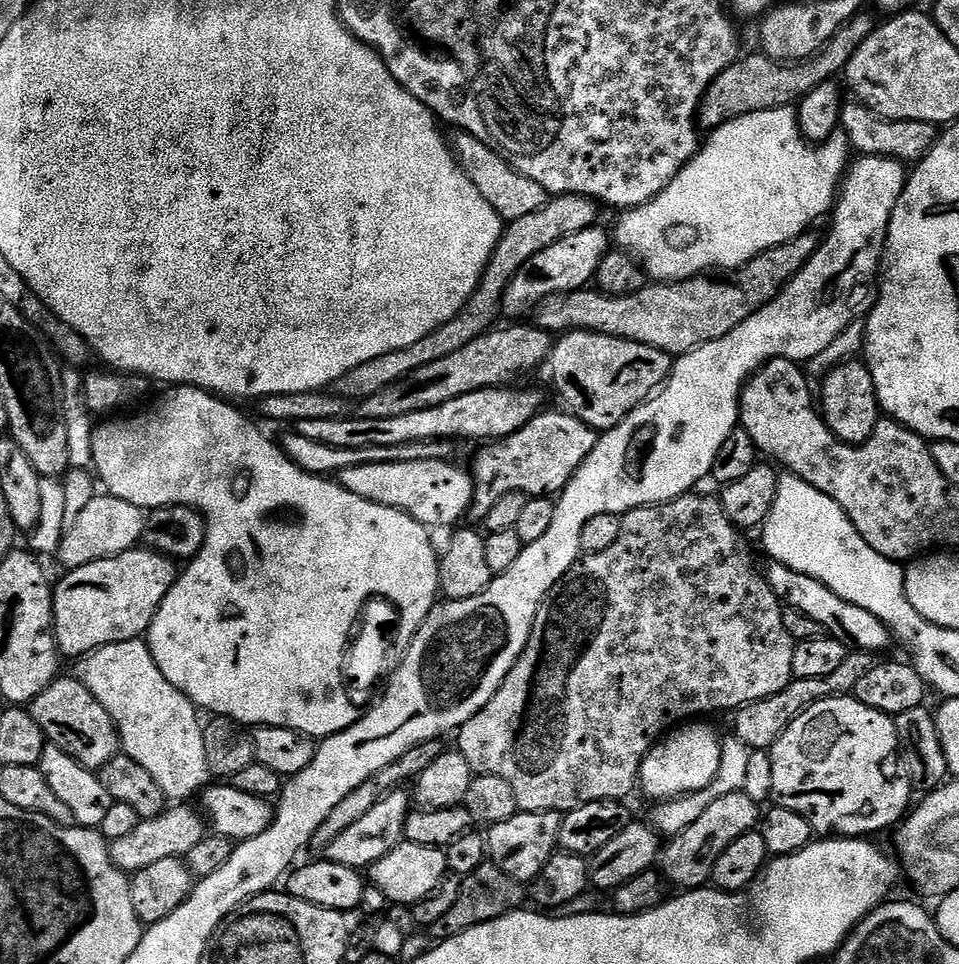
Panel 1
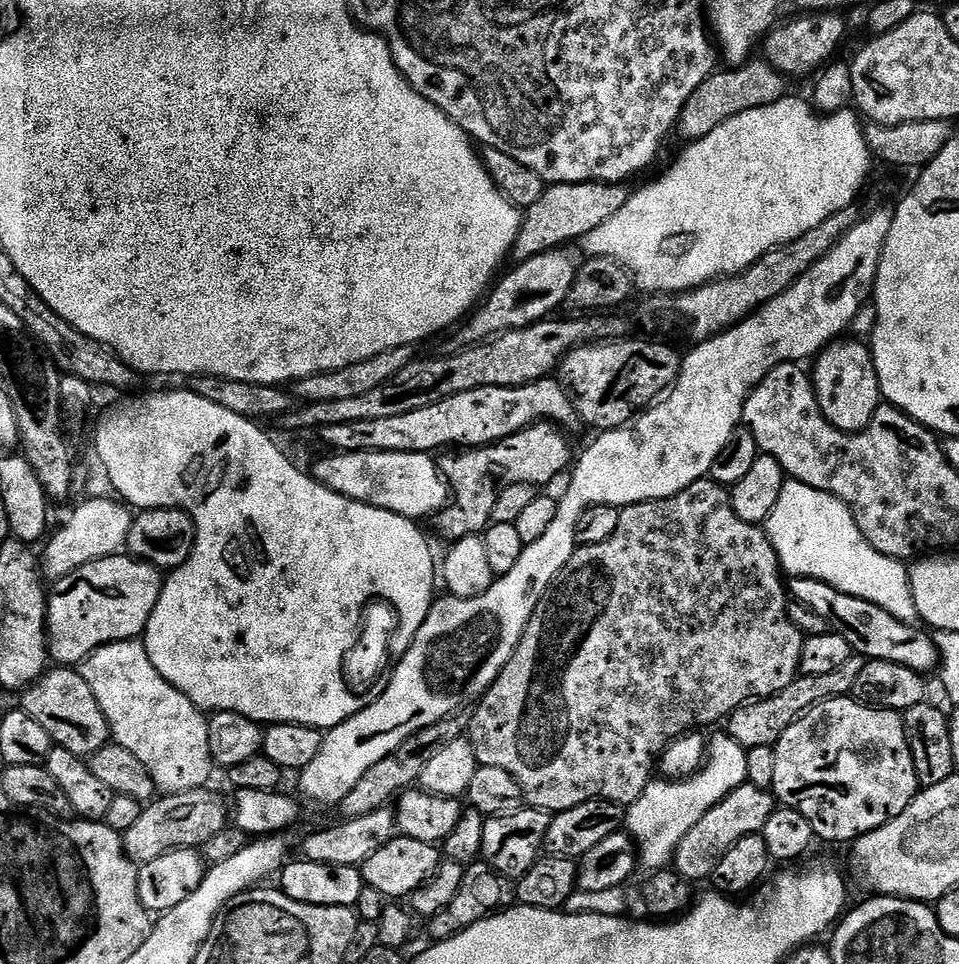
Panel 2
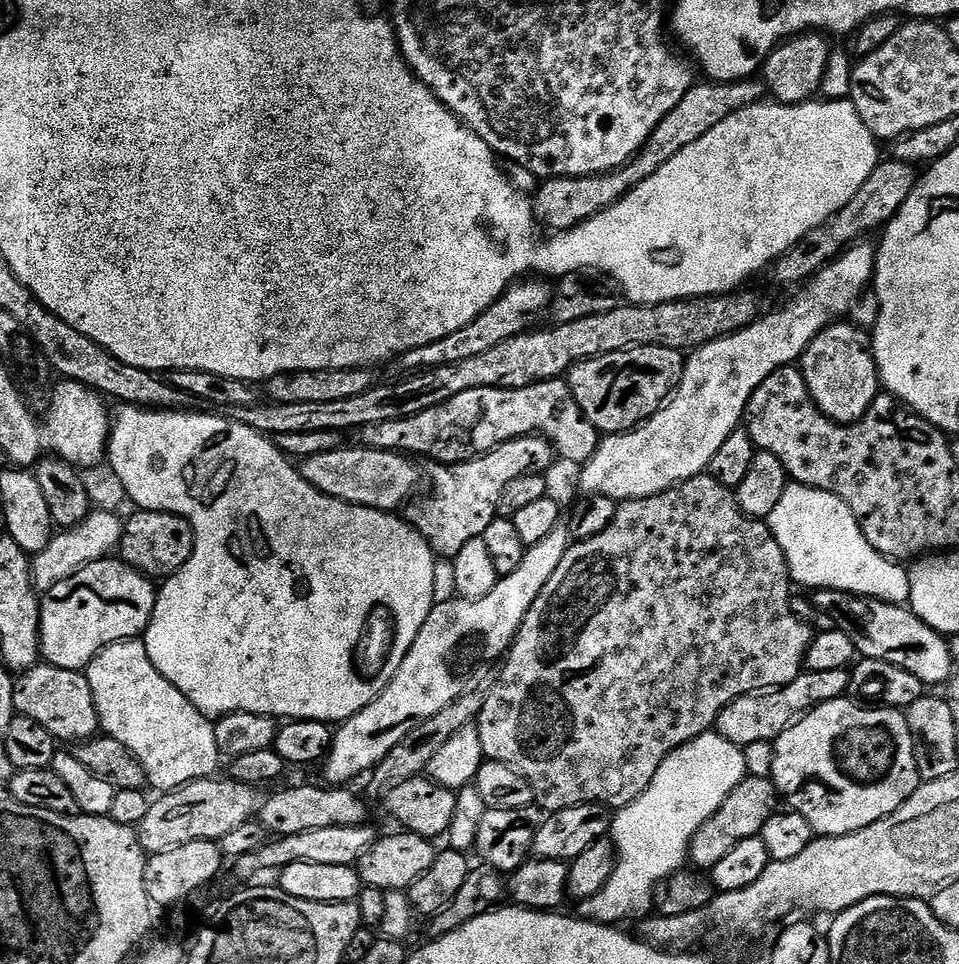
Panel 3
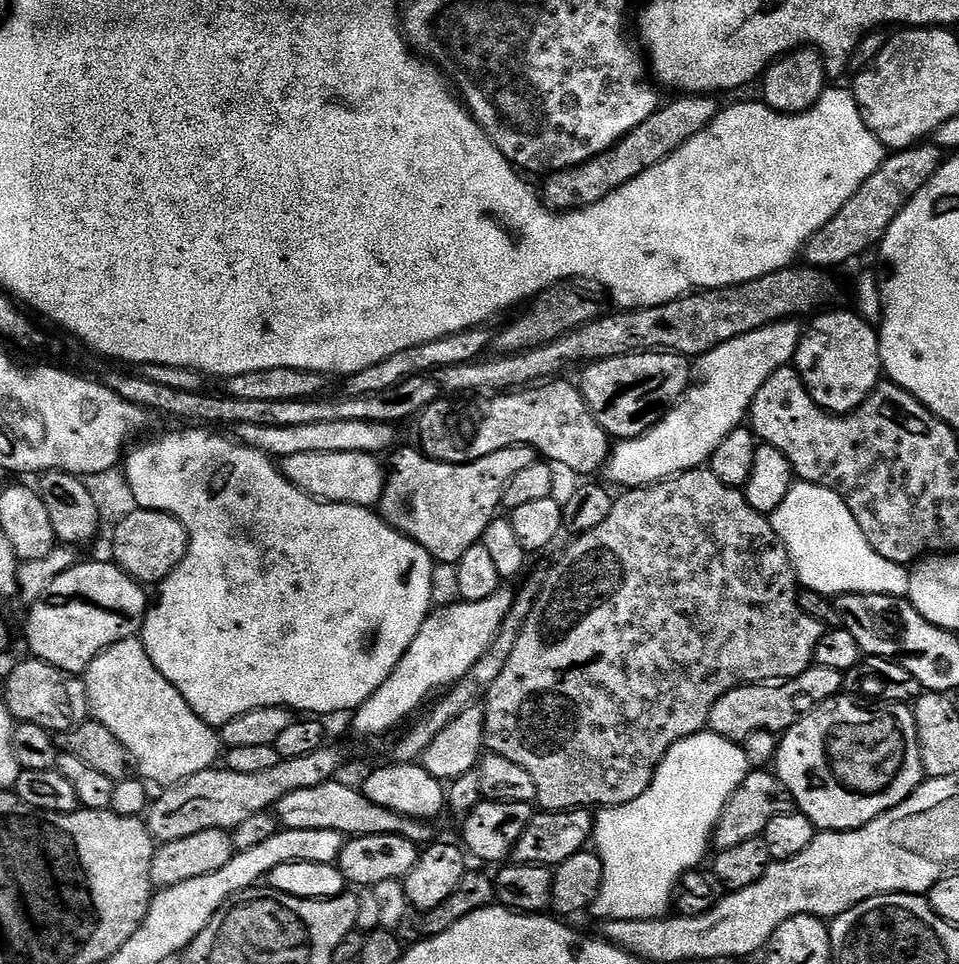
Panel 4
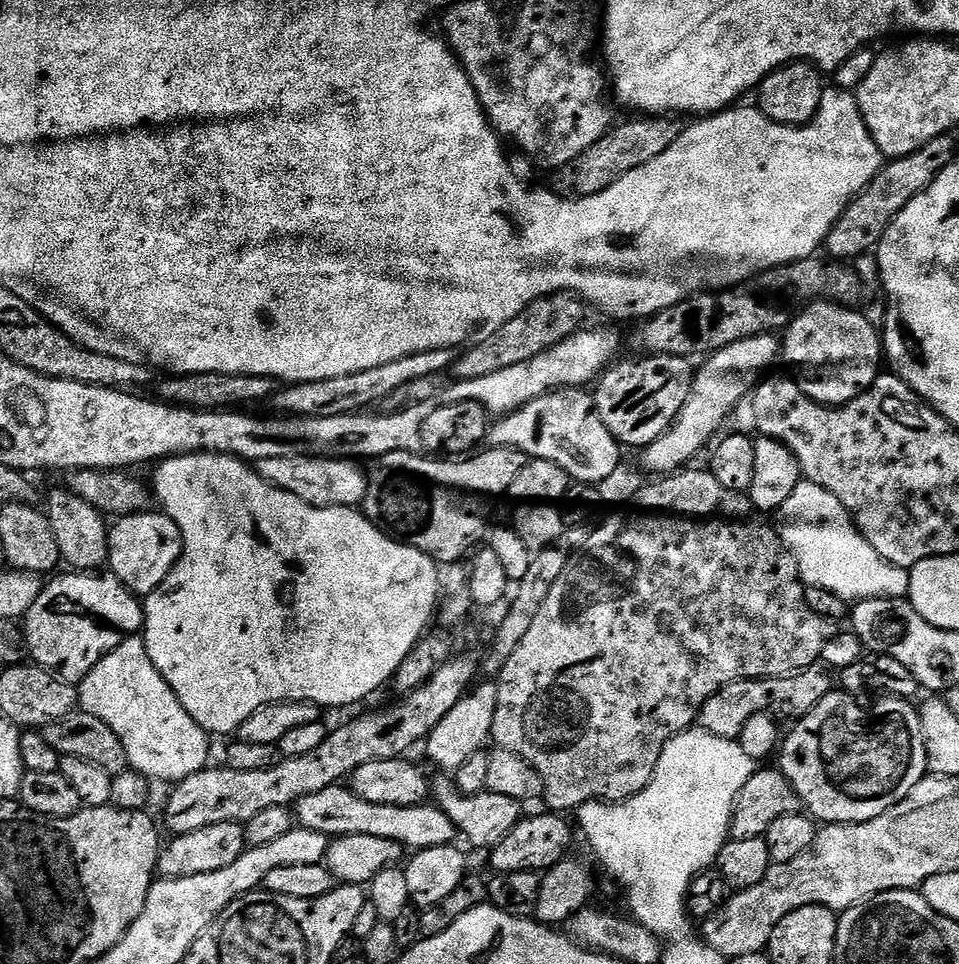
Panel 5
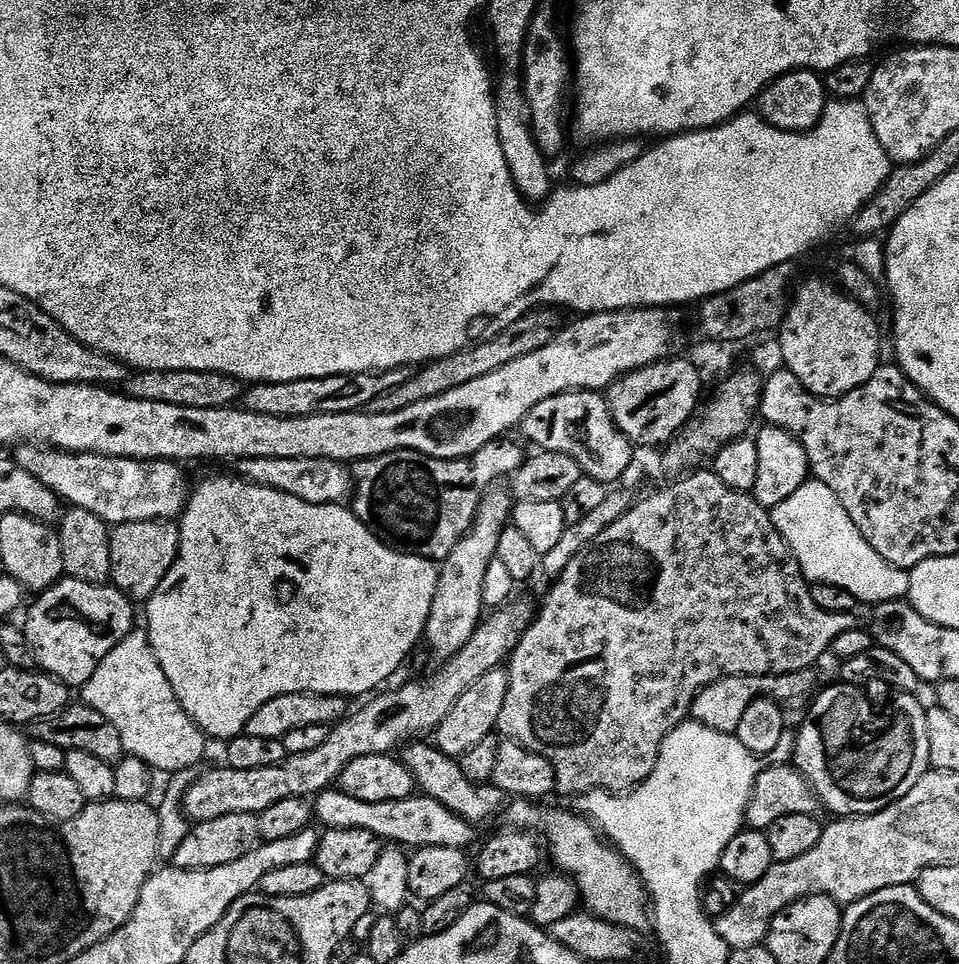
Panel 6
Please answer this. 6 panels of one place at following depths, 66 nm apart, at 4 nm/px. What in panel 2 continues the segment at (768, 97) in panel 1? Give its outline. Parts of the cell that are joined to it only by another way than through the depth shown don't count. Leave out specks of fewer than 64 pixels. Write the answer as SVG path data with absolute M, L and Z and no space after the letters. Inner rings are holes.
M753 58L746 64L732 66L724 71L728 72L713 72L706 82L702 82L702 86L698 86L698 90L694 90L694 94L690 94L690 102L686 102L678 125L678 136L684 142L706 138L706 134L710 134L710 130L718 130L722 122L730 122L730 118L738 114L758 110L758 106L770 106L786 94L785 77L763 58Z

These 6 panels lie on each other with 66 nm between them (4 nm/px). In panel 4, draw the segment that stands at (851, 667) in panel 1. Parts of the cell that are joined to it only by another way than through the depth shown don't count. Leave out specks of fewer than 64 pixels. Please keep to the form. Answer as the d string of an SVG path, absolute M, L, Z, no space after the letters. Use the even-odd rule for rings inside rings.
M813 663L811 668L792 680L767 684L741 684L739 688L722 694L722 698L714 702L710 710L707 731L739 745L743 745L744 740L755 732L783 734L806 714L810 714L810 710L822 706L822 702L830 698L841 695L845 691L844 678L843 672L830 670L830 666L818 666Z

